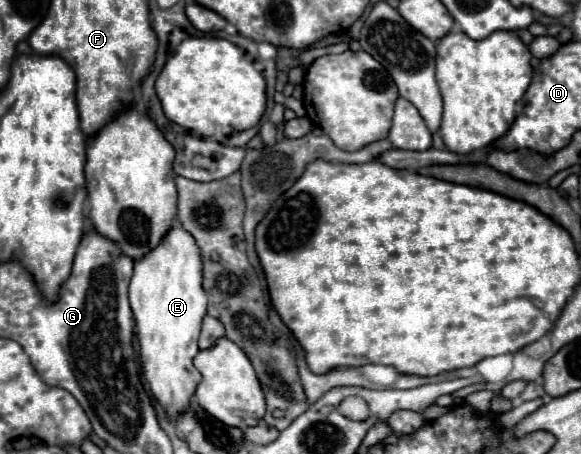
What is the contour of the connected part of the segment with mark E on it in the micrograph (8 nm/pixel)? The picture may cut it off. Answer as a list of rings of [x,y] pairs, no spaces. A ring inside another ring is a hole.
[[[175,220],[169,232],[161,238],[161,244],[153,250],[149,250],[145,256],[141,256],[135,262],[135,274],[129,284],[129,300],[135,314],[137,324],[137,340],[139,340],[139,352],[143,362],[143,378],[149,382],[151,392],[159,400],[159,404],[165,408],[169,418],[175,418],[179,412],[187,410],[197,384],[201,382],[201,374],[193,366],[193,358],[197,356],[197,338],[201,330],[201,320],[207,312],[207,294],[203,290],[203,260],[201,250],[197,248],[197,242],[185,228],[181,228],[181,222]]]

